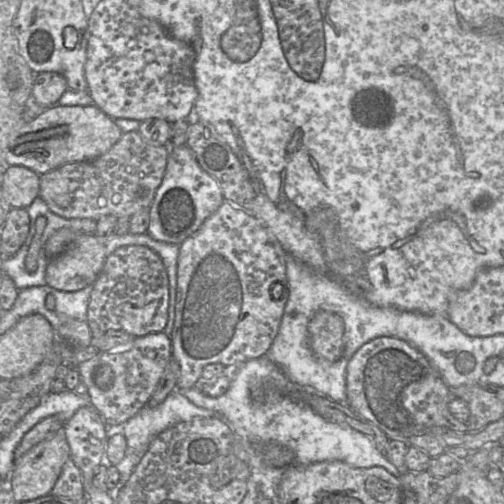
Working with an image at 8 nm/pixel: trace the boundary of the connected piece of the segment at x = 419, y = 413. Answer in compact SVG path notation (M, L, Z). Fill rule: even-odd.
M388 336L377 337L362 345L354 353L354 355L350 358L346 368L346 395L347 395L346 404L350 408L352 408L355 412L357 412L359 415L361 415L364 419L366 419L367 421L369 421L370 423L374 424L379 429L381 429L389 439L396 439L407 442L408 438L410 438L411 436L422 434L423 432L425 432L425 430L427 430L432 426L446 427L449 430L456 432L469 431L467 422L462 422L456 419L450 413L448 409L448 403L452 397L452 394L450 393L450 388L443 381L438 370L420 350L418 350L415 346L411 345L410 343L401 340L399 338Z

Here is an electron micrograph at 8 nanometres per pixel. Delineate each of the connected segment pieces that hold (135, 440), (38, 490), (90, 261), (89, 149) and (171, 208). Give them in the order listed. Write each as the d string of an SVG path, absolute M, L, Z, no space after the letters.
M175 389L158 406L145 405L114 429L125 436L127 453L145 455L155 438L166 429L197 417L213 416L216 416L214 412L203 411Z
M59 430L54 437L32 447L16 463L12 473L10 490L15 502L27 502L50 495L63 465L69 458L70 447L63 430Z
M79 234L61 255L49 260L46 285L75 292L93 285L106 260L106 247L94 235Z
M96 105L59 106L45 109L30 122L21 124L9 136L5 149L8 166L23 166L38 175L73 162L89 162L105 154L123 133Z
M182 145L169 152L162 182L149 207L146 232L157 241L180 245L199 230L223 201L217 181L199 166L192 150Z

